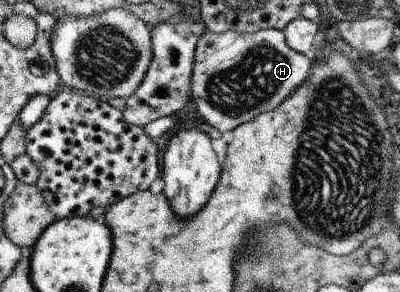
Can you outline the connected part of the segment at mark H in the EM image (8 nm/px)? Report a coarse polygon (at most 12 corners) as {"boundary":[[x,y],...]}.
{"boundary":[[278,29],[207,31],[191,100],[220,133],[278,108],[311,60]]}

